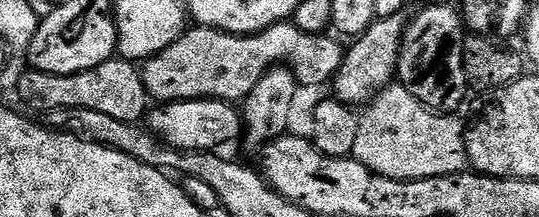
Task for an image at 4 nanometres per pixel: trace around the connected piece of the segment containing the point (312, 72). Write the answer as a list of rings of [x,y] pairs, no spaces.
[[[293,21],[277,23],[258,35],[233,35],[211,27],[191,26],[185,35],[168,49],[145,60],[141,68],[147,96],[159,104],[189,99],[222,99],[225,103],[241,104],[256,89],[256,81],[271,67],[285,65],[293,71],[299,84],[322,87],[337,75],[344,47],[333,34],[313,35],[296,29]]]

